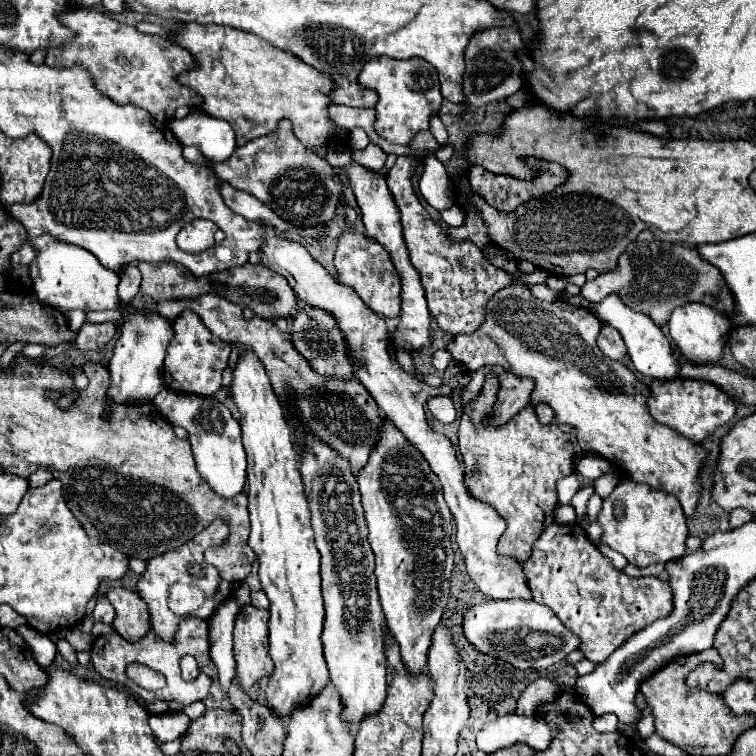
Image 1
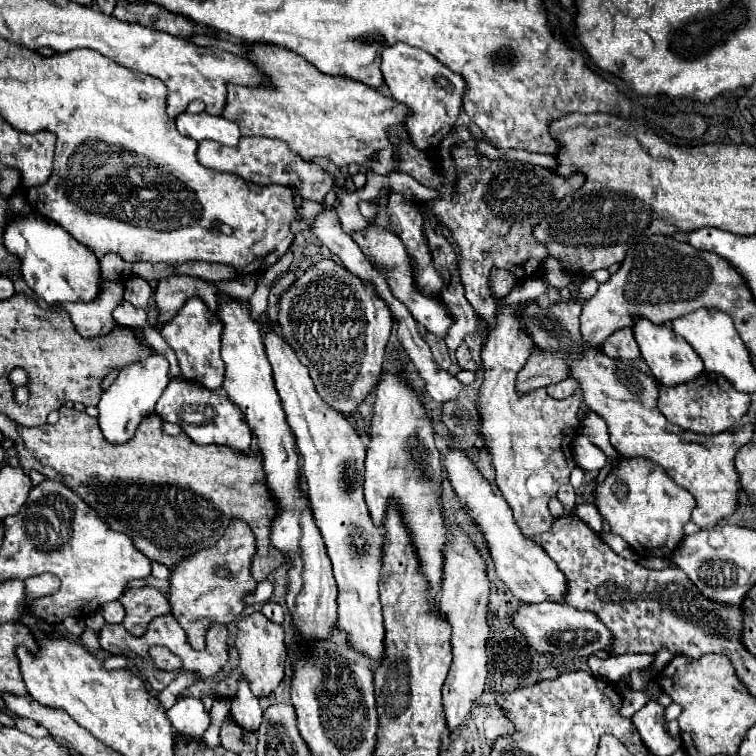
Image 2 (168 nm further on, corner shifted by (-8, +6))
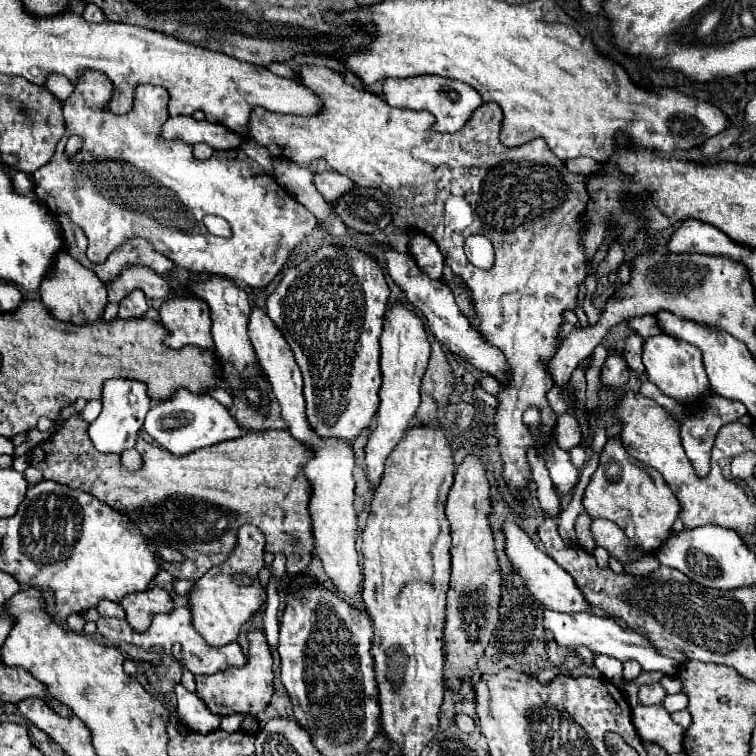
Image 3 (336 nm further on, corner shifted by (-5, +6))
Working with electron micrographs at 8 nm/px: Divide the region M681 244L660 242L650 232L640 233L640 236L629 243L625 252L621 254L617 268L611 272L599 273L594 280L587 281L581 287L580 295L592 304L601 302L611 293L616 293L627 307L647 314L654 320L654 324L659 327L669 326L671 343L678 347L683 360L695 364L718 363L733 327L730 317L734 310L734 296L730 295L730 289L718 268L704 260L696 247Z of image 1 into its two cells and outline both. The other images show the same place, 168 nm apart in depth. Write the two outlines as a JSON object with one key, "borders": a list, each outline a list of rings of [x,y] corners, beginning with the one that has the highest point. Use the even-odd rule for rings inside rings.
{"borders":[[[[650,232],[640,233],[621,254],[617,268],[611,272],[599,273],[594,280],[587,281],[581,287],[580,295],[592,304],[616,293],[627,307],[647,314],[659,327],[668,324],[674,309],[685,303],[703,303],[731,317],[734,296],[730,295],[730,289],[720,270],[704,260],[696,247],[681,244],[660,242]]],[[[685,303],[678,306],[666,325],[669,326],[671,343],[678,347],[683,360],[695,364],[718,363],[733,327],[730,317],[703,303]]]]}

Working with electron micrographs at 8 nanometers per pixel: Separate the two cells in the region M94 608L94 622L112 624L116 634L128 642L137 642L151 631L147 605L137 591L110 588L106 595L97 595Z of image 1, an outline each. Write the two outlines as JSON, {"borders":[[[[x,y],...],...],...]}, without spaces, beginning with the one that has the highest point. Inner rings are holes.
{"borders":[[[[116,587],[110,588],[106,595],[116,613],[112,622],[116,634],[133,643],[151,631],[147,605],[137,591]]],[[[97,595],[97,601],[95,602],[95,609],[93,610],[93,620],[97,623],[105,623],[105,624],[112,624],[113,620],[115,619],[115,610],[109,602],[107,595]]]]}

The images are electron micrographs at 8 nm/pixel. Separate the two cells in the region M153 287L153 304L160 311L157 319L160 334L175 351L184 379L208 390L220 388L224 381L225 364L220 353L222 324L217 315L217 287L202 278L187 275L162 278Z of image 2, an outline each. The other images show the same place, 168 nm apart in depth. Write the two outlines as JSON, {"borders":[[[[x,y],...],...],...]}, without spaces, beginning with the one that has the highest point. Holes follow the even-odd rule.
{"borders":[[[[174,275],[156,281],[153,287],[153,304],[160,311],[158,326],[174,318],[179,307],[194,297],[205,301],[211,313],[218,313],[218,289],[213,283],[202,278]]],[[[199,297],[190,298],[179,307],[174,318],[158,327],[167,345],[175,351],[186,381],[198,383],[208,390],[216,390],[222,386],[225,373],[225,364],[220,353],[222,324],[218,315],[207,309],[205,301]]]]}

